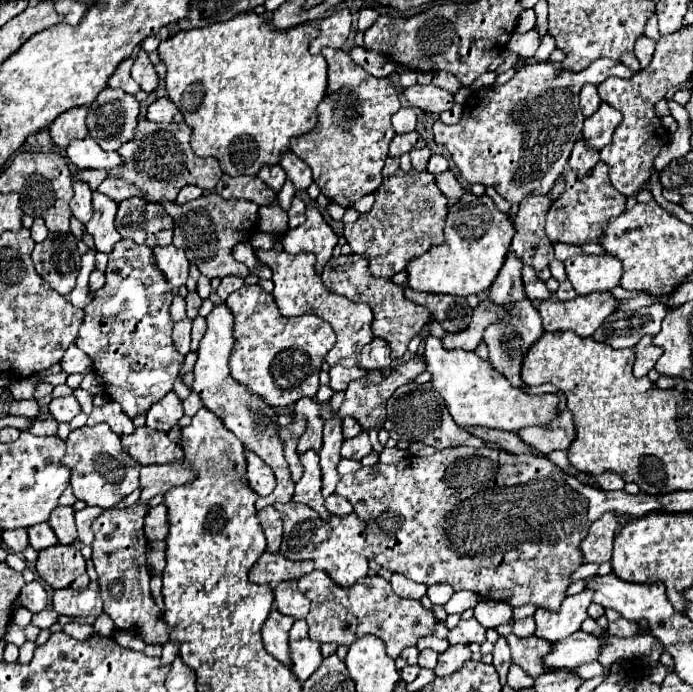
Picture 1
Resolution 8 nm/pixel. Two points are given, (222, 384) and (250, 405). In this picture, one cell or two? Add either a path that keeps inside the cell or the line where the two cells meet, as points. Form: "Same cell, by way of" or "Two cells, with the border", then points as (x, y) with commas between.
Same cell, by way of (237, 397)

